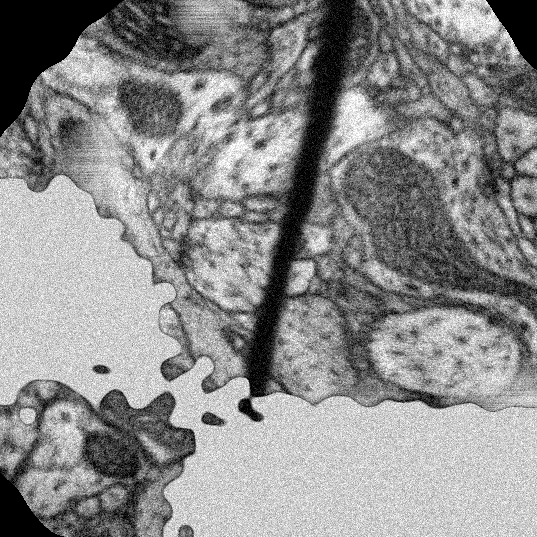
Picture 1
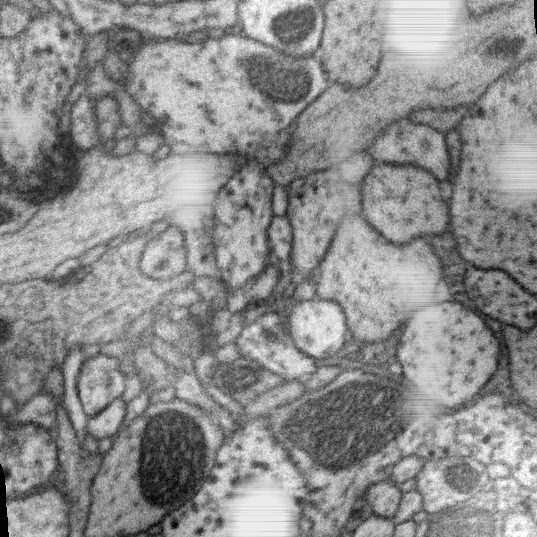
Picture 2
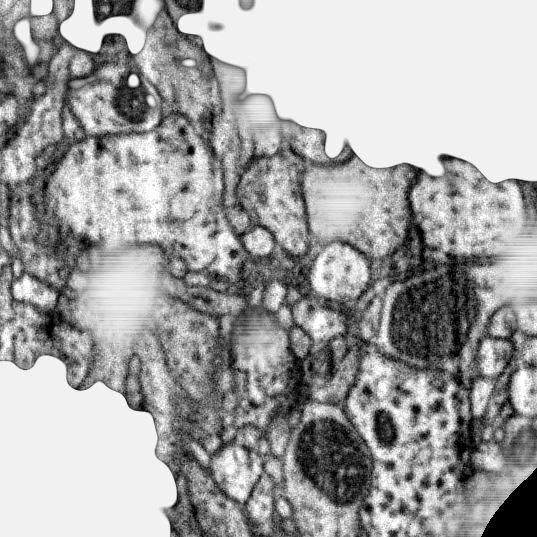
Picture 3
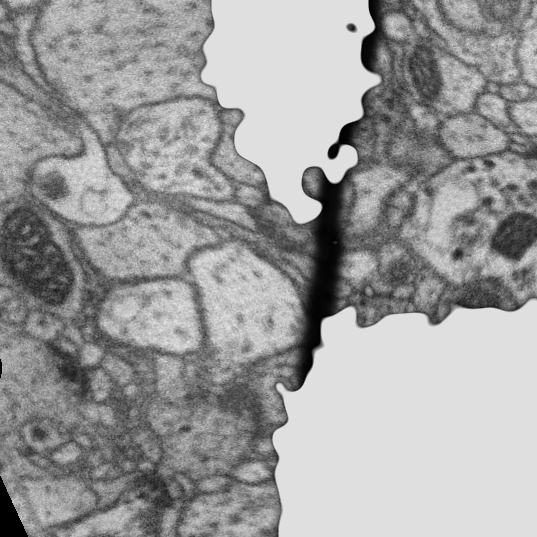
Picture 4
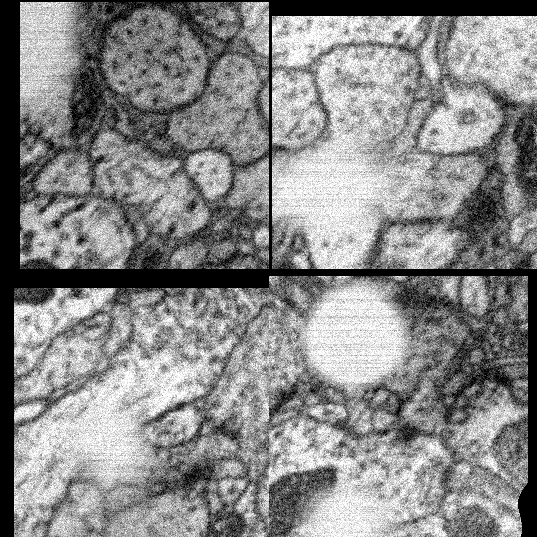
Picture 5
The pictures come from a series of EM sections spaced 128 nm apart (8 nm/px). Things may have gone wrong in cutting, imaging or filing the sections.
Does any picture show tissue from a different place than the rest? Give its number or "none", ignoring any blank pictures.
none

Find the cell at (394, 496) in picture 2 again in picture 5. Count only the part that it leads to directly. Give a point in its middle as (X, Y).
(67, 173)

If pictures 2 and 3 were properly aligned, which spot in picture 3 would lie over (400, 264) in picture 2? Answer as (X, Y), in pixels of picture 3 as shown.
(356, 165)

